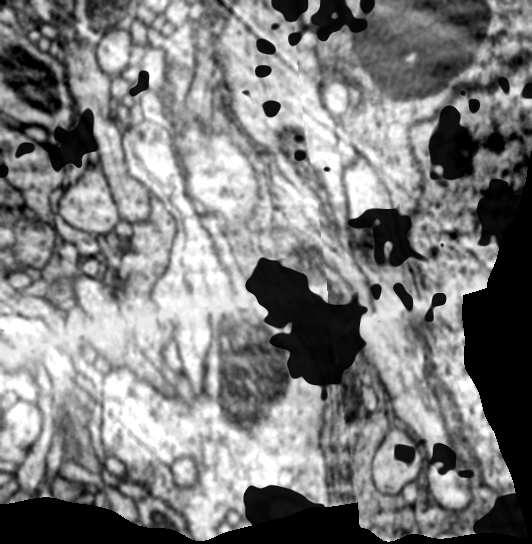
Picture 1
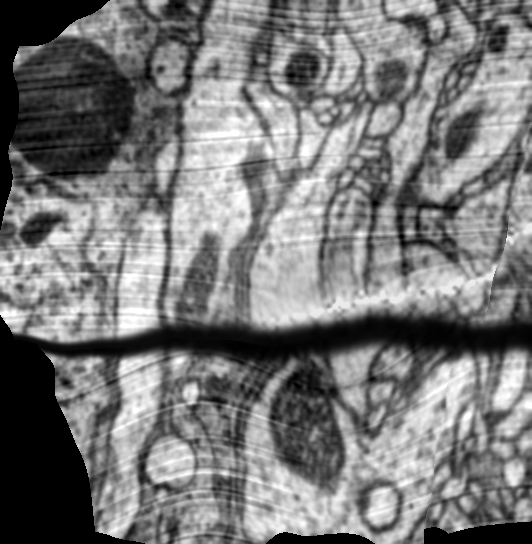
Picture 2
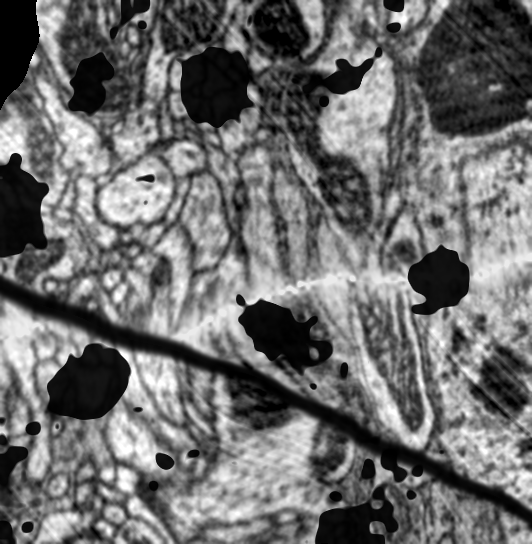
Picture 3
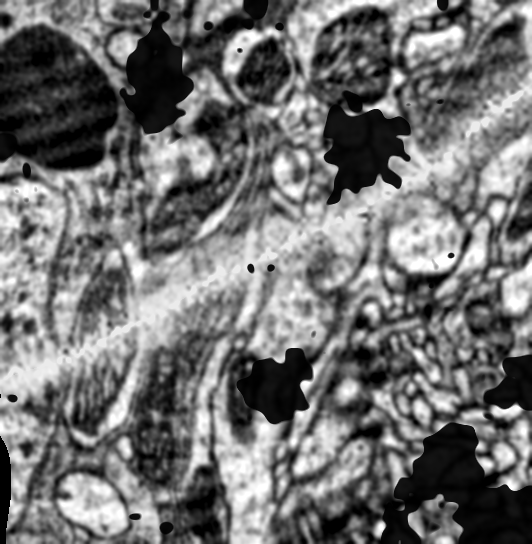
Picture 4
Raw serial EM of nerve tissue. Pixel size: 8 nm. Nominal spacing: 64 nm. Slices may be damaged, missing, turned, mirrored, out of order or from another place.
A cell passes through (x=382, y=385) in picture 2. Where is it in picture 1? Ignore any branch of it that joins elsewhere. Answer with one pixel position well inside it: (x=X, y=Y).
(x=171, y=359)

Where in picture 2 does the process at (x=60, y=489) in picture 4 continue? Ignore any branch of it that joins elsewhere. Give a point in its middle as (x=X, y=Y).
(x=169, y=460)

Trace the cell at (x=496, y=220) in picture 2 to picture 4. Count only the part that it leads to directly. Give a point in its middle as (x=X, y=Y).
(x=500, y=176)

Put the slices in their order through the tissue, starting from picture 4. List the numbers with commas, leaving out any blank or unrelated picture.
4, 3, 1, 2

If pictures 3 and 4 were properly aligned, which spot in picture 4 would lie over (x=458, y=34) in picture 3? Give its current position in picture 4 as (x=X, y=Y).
(x=69, y=74)

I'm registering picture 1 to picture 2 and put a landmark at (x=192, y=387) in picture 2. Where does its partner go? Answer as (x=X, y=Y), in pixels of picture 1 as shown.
(x=366, y=396)

